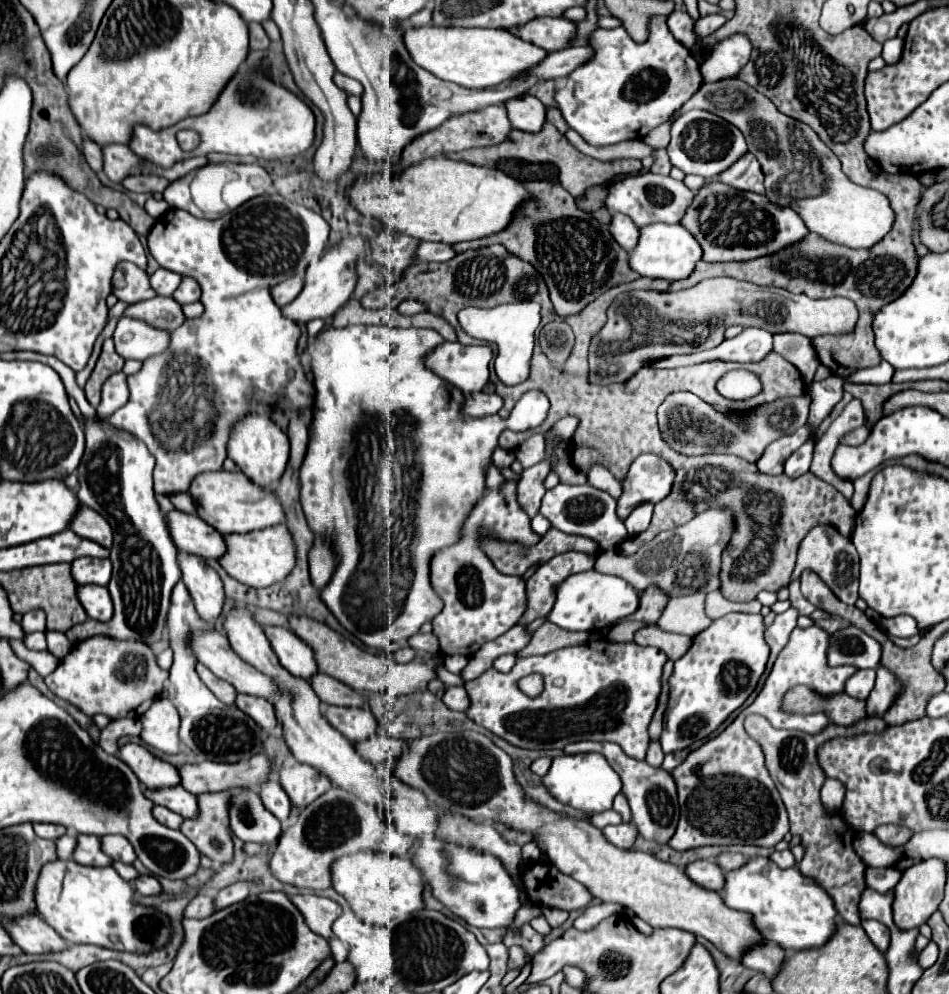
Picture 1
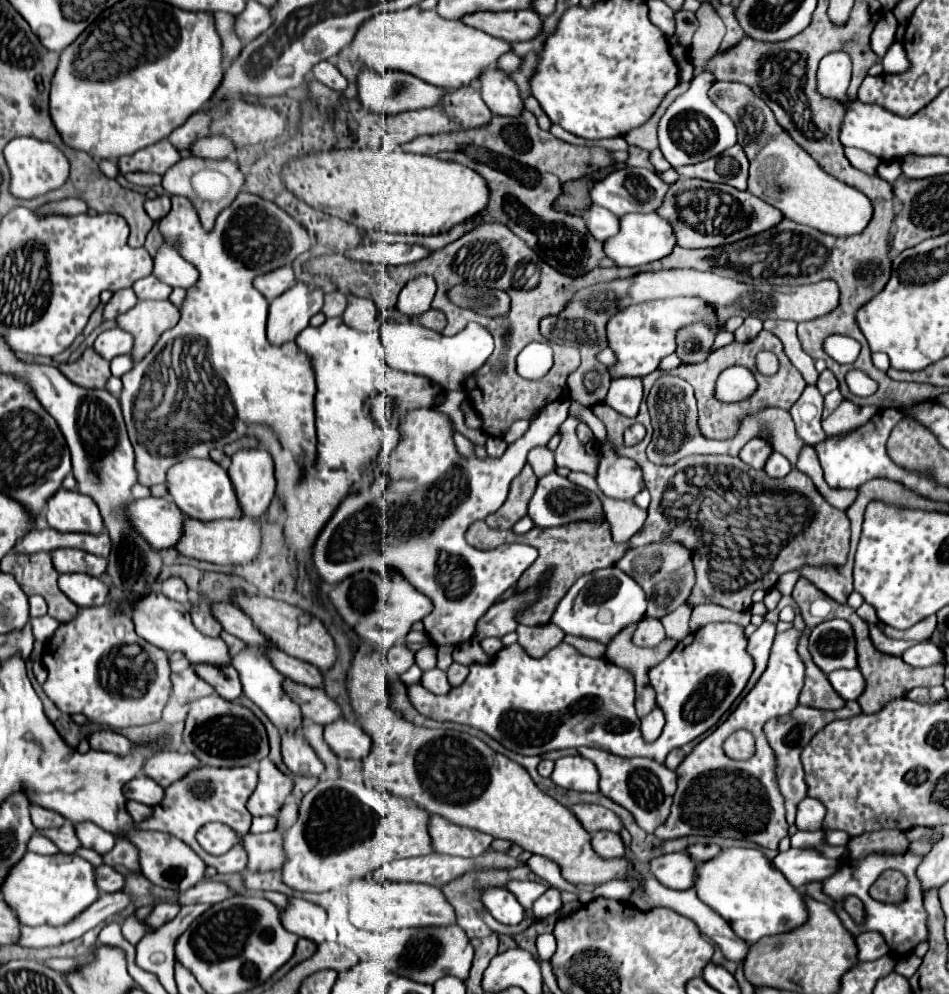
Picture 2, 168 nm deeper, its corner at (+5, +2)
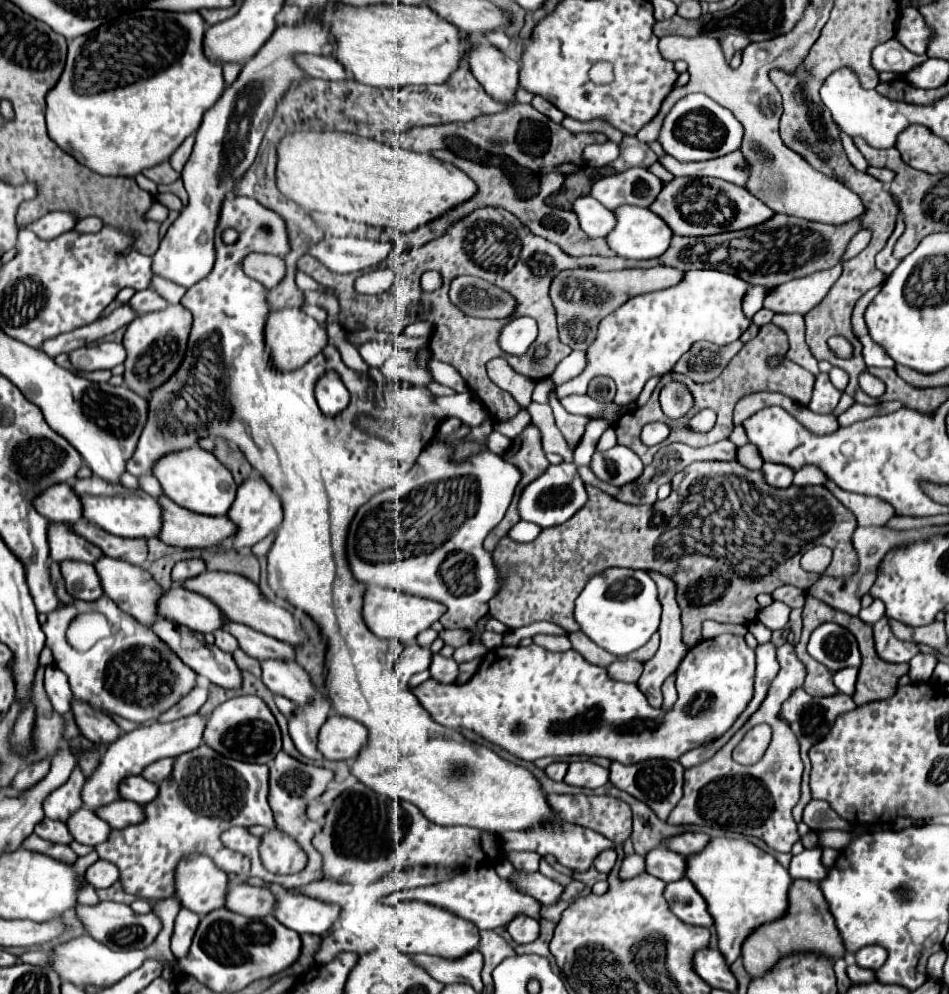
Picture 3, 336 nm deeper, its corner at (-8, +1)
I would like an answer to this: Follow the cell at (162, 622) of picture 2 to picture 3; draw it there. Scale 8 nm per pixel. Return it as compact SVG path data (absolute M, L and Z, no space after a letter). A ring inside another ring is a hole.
M101 557L97 561L95 569L99 573L99 579L101 579L101 585L103 585L103 591L107 593L107 597L111 597L125 613L133 615L145 627L153 627L153 623L163 619L159 615L159 599L165 593L165 589L161 585L157 585L155 579L147 571L143 571L131 563L125 563L121 559L111 559L111 557L105 557L105 559Z

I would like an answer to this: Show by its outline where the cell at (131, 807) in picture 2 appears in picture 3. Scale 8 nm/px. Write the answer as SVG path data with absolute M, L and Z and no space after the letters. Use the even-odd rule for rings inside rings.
M115 801L107 807L101 807L97 811L97 815L101 819L105 819L113 829L125 829L129 825L137 825L145 819L145 811L139 803L133 803L133 801Z

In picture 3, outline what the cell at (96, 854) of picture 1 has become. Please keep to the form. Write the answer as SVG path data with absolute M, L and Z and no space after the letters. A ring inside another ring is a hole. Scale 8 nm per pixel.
M43 819L41 823L37 823L35 827L35 833L47 841L53 841L53 843L65 843L69 845L73 841L73 835L71 831L67 829L65 823L61 821L51 821L51 819Z

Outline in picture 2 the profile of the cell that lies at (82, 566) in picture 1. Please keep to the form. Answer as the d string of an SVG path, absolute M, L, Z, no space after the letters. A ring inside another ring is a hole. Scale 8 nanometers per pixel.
M76 548L54 550L52 552L52 564L60 574L84 572L84 574L100 578L106 572L106 560L104 558L96 558L94 554L88 554L84 550L76 550Z

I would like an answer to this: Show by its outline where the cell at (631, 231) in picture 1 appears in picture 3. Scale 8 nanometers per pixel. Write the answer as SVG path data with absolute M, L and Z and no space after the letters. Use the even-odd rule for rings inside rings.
M591 195L579 197L573 203L573 211L579 217L579 225L581 229L589 235L589 237L607 237L609 231L613 231L613 227L617 225L617 217L613 211L605 209L597 199L593 199Z

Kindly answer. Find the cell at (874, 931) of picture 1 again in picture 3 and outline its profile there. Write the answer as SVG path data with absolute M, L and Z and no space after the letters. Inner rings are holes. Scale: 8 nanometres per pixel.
M865 945L865 949L859 949L855 953L855 961L859 967L877 971L887 961L887 949L881 945Z

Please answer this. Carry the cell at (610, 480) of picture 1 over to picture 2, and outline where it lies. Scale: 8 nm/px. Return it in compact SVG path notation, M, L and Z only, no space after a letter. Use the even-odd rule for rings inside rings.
M570 414L558 428L560 444L554 450L554 462L556 462L556 466L566 466L570 470L580 470L590 476L596 476L596 456L586 454L584 444L576 438L578 424L580 424L580 420Z

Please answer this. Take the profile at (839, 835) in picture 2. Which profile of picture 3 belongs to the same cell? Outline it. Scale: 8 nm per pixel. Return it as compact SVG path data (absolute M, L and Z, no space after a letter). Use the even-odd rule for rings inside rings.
M811 847L805 849L801 855L795 855L789 865L789 875L793 879L809 879L819 883L819 879L829 873L821 861L821 855L823 855L821 847Z

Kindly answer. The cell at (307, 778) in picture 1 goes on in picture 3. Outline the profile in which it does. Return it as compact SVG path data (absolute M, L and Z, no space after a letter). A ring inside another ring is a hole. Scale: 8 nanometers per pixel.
M323 697L317 703L301 707L299 713L289 717L291 739L297 747L297 751L301 755L305 755L307 759L313 759L313 761L323 759L323 755L317 751L317 731L325 723L329 709L331 709L331 703L329 703L329 699Z

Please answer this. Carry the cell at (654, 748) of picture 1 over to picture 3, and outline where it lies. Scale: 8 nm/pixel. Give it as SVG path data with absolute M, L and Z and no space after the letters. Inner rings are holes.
M673 675L665 681L663 685L663 709L665 711L671 711L673 705L677 701L677 691L675 691L675 681L673 681Z

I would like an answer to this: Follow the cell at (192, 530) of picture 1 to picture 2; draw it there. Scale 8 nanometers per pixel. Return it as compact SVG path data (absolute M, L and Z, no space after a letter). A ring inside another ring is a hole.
M142 498L128 504L130 526L156 550L172 548L182 538L184 514L168 498Z

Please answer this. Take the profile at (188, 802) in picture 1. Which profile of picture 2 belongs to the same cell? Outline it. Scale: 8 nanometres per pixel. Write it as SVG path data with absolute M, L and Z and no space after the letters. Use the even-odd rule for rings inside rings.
M140 774L136 778L132 778L128 784L124 784L124 796L128 800L136 800L148 806L156 806L162 802L164 796L164 788L158 786L156 782L152 782L148 776Z

